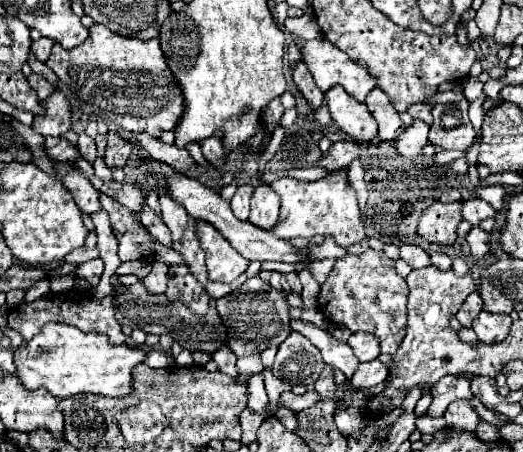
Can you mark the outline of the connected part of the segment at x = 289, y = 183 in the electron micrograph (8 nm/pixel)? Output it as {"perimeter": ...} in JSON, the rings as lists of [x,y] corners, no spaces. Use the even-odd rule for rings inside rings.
{"perimeter":[[[335,171],[327,177],[307,183],[297,181],[293,177],[279,177],[271,183],[271,189],[281,197],[281,215],[279,225],[273,229],[277,237],[293,239],[293,237],[311,237],[317,233],[331,233],[341,247],[349,247],[361,239],[365,239],[365,227],[361,221],[359,201],[355,189],[349,185],[347,171]]]}

